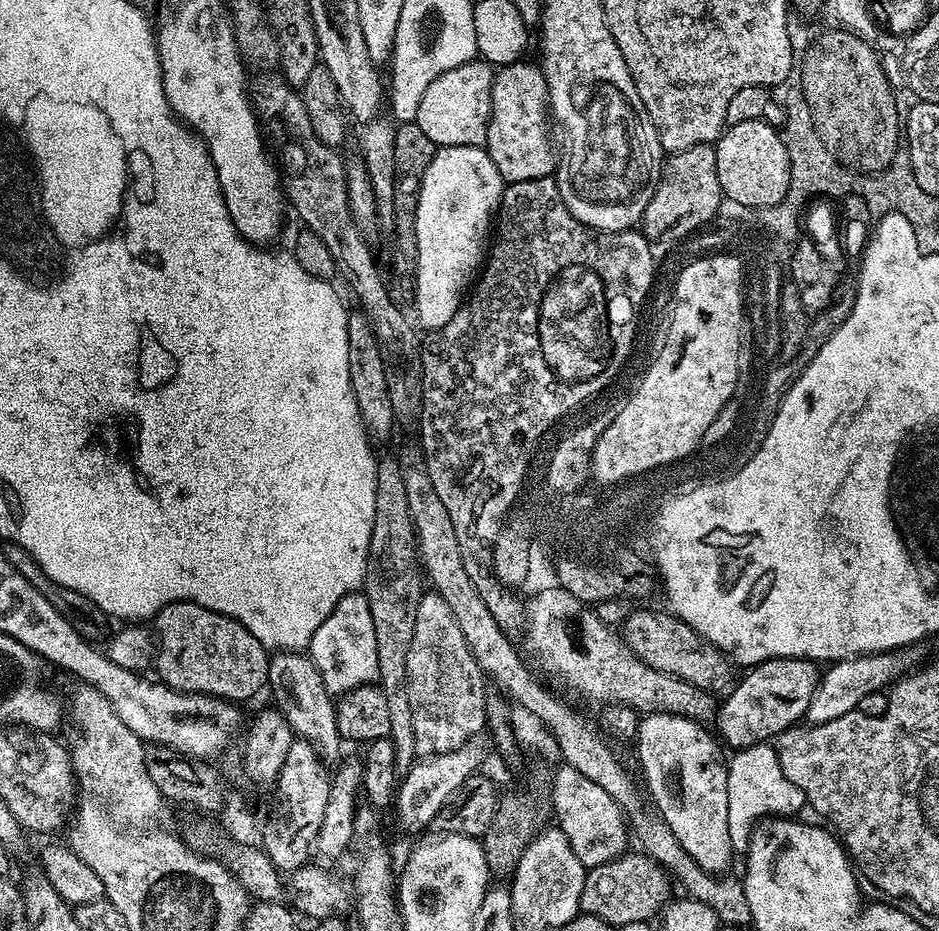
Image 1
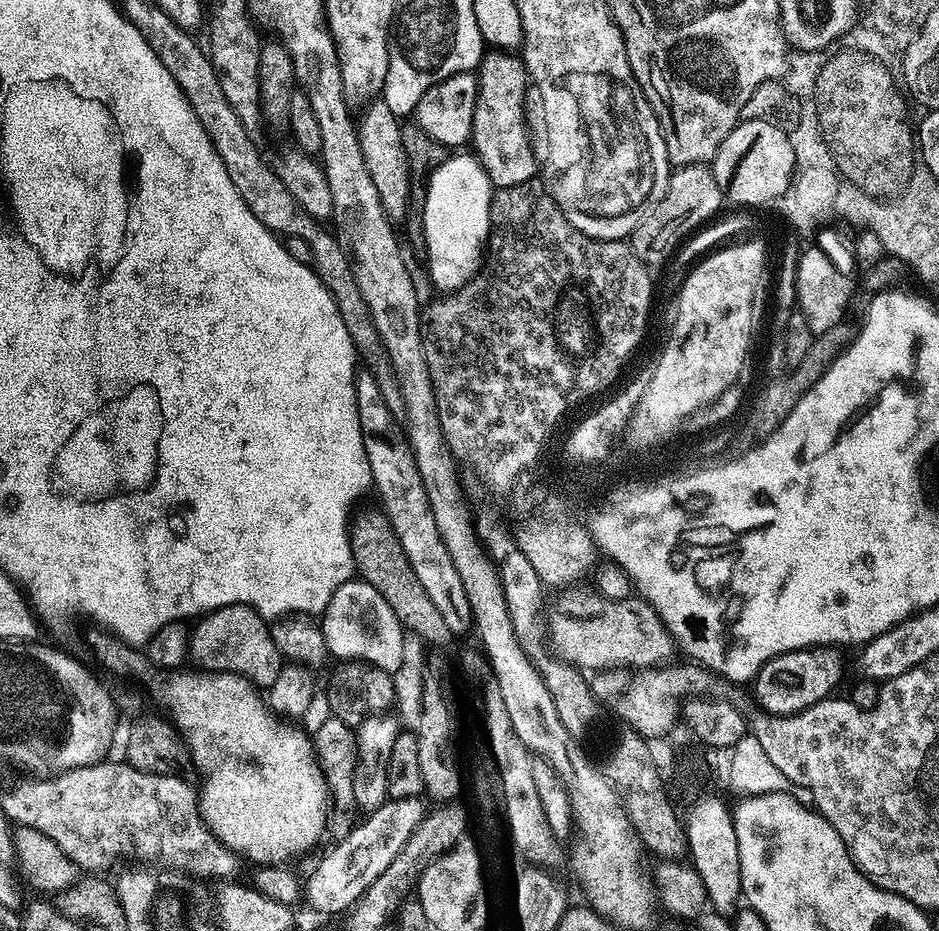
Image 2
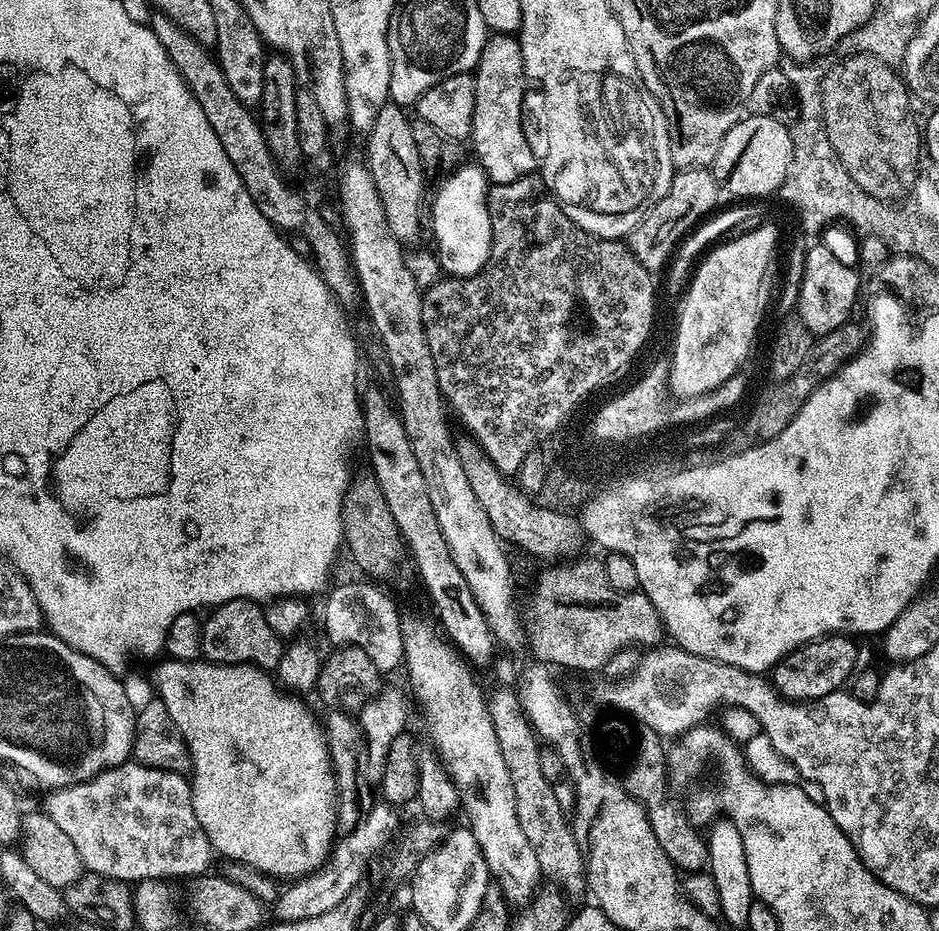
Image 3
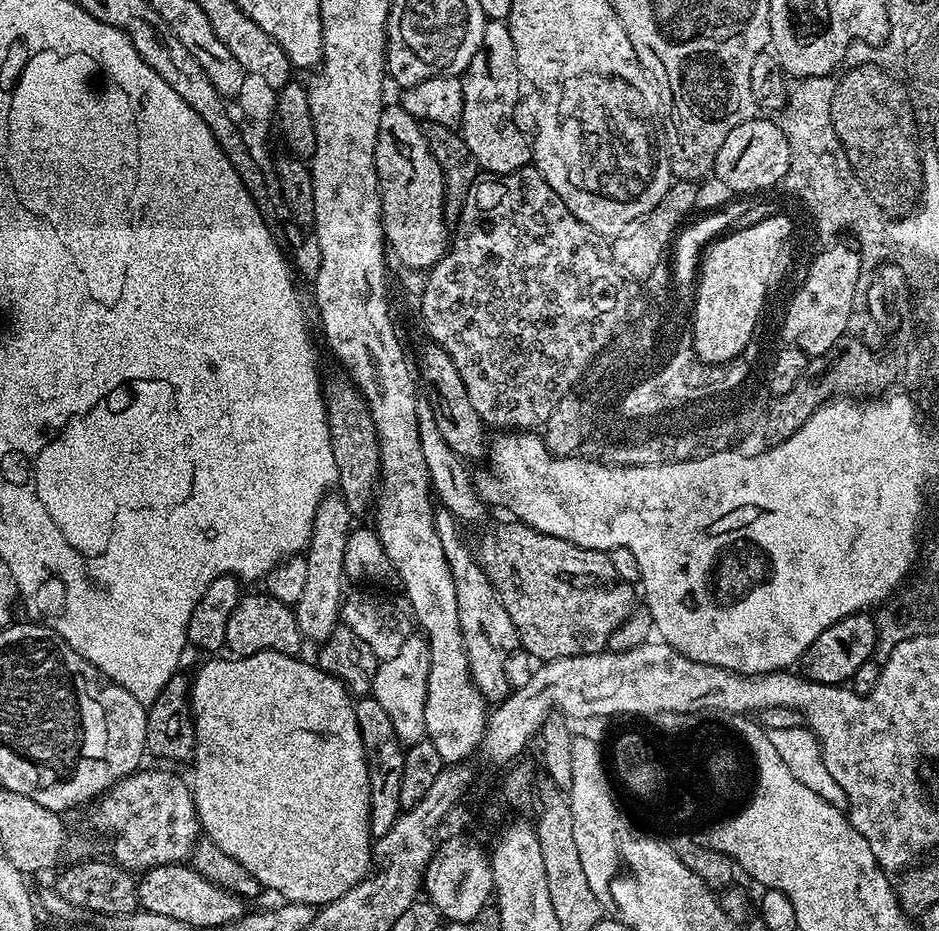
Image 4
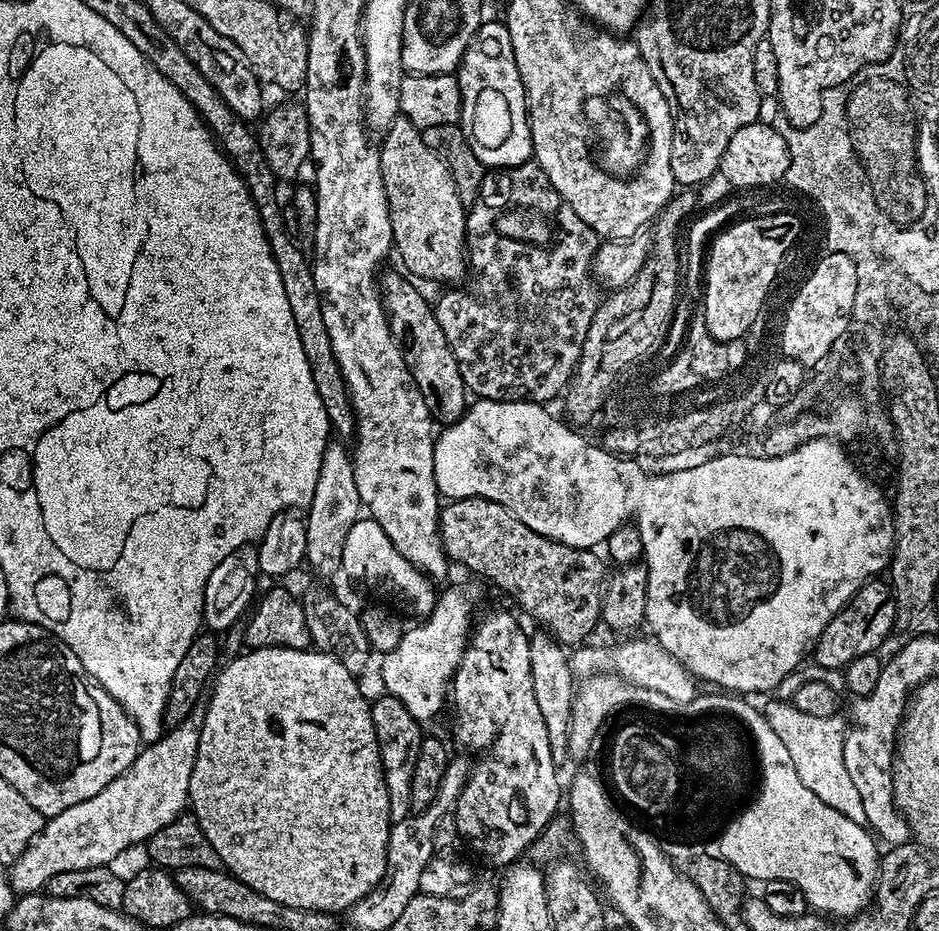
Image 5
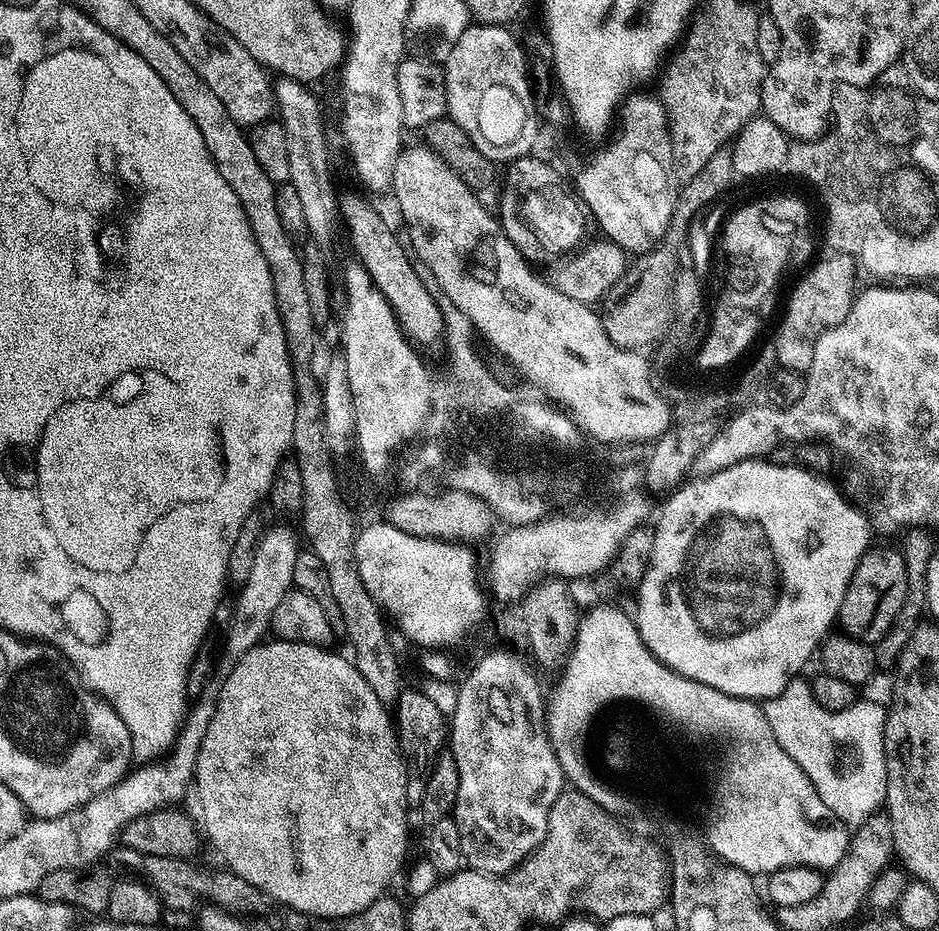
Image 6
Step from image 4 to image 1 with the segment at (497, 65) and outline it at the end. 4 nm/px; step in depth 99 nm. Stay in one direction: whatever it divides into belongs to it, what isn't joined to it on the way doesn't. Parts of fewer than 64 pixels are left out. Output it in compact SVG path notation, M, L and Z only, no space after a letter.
M521 58L503 65L492 78L492 113L486 151L508 184L552 176L558 163L554 148L552 152L552 136L548 133L550 109L544 69L539 63L527 64L526 61Z

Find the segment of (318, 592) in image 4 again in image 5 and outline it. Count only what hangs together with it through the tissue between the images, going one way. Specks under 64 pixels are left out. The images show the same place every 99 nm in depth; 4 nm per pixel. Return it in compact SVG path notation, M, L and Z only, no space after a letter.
M340 442L329 443L322 454L322 466L318 470L318 486L314 486L314 498L306 505L306 564L320 576L332 576L341 571L342 546L346 546L346 534L350 526L361 519L362 505L358 498L358 482L354 482L353 455Z

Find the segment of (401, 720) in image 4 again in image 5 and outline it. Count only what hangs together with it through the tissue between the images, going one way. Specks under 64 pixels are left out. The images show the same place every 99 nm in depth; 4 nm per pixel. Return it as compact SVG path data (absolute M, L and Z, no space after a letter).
M436 600L430 615L419 621L418 625L407 627L394 650L383 653L380 664L380 676L385 686L385 693L396 697L410 712L411 716L421 724L427 724L442 708L448 698L451 679L455 676L470 639L474 616L452 616L450 604Z

